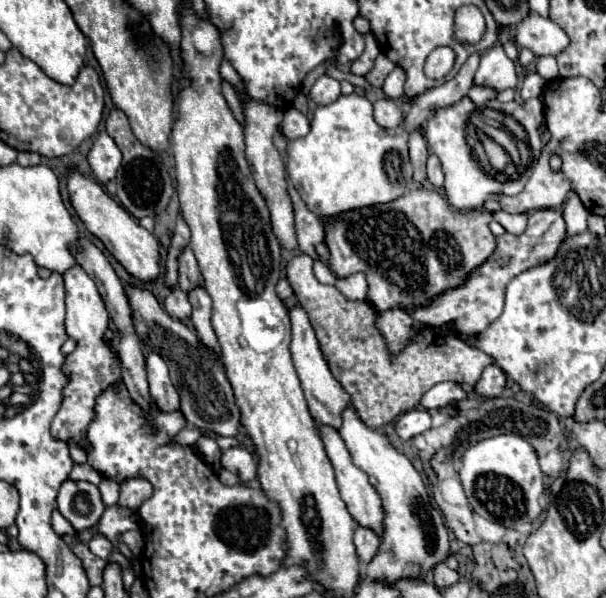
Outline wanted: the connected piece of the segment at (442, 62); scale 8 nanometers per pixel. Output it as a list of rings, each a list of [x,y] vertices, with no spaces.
[[[435,48],[429,56],[427,56],[427,62],[425,62],[425,72],[429,78],[433,80],[439,80],[443,78],[451,68],[453,68],[453,58],[455,58],[455,52],[451,48]]]

